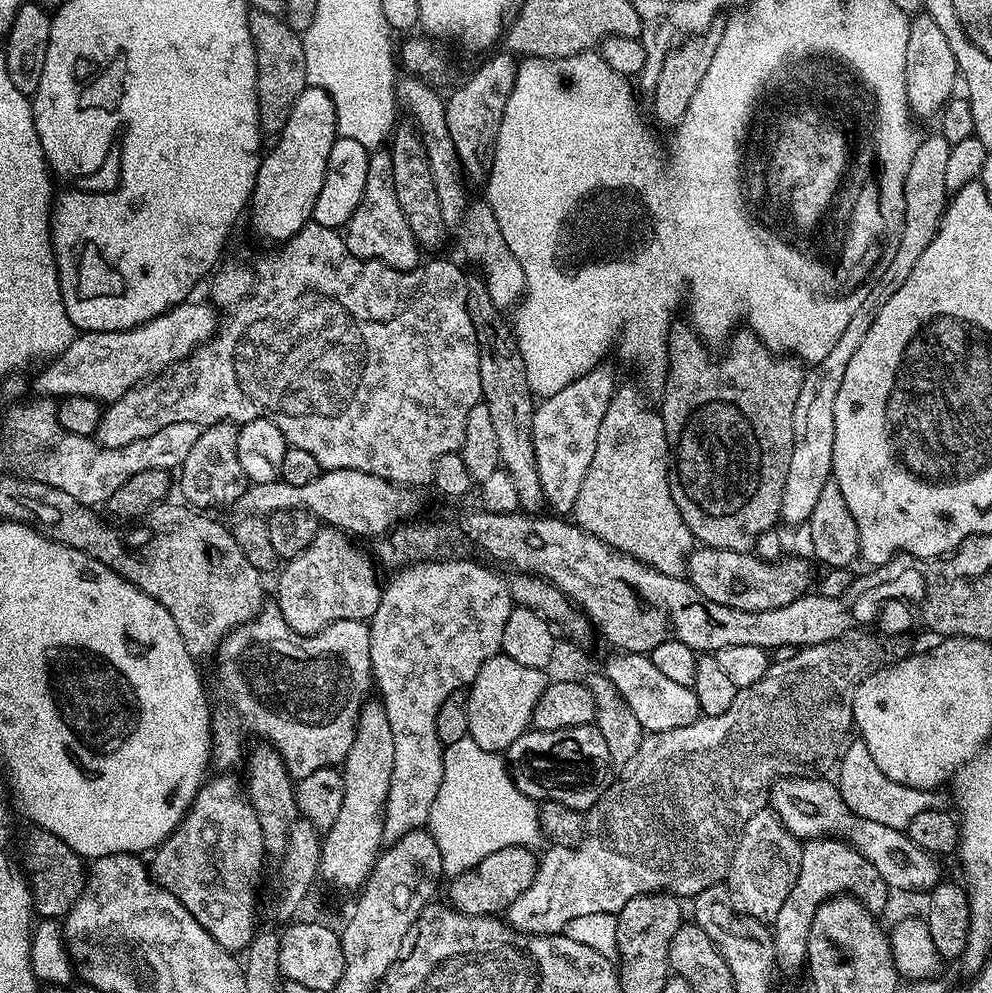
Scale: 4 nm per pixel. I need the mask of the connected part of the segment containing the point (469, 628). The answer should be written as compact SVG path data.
M445 558L443 560L432 560L423 564L413 564L401 569L396 575L393 575L396 577L389 584L387 581L383 585L380 593L380 605L368 624L368 629L370 630L372 678L378 692L380 688L378 696L386 710L386 718L390 718L390 730L394 730L394 734L396 735L394 774L390 782L388 801L384 807L384 838L388 842L402 838L402 834L410 834L415 828L424 828L427 825L430 806L434 806L434 797L438 794L438 786L442 786L442 770L444 769L444 749L446 746L438 738L438 730L436 729L438 706L442 706L442 702L446 702L446 698L450 698L450 694L454 694L454 690L468 688L473 678L478 674L482 662L486 662L491 656L497 655L501 651L502 632L505 629L506 620L510 617L514 607L514 601L508 589L508 580L505 577L500 577L494 569L487 568L487 566L492 566L489 566L487 563L484 563L485 565L475 564L472 560L452 559Z

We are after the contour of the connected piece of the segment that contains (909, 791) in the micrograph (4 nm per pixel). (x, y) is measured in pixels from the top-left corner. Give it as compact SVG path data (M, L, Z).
M859 738L853 740L841 751L836 768L836 775L838 774L836 785L843 801L856 816L866 818L870 822L881 823L882 826L905 831L915 815L920 814L922 810L940 809L947 805L947 797L944 798L941 791L910 787L887 778L874 762L864 740Z

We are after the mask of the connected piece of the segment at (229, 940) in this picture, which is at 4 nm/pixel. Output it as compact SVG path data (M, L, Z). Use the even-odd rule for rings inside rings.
M216 774L213 778L205 779L192 800L192 807L184 816L184 821L160 843L150 856L150 871L152 879L160 887L165 888L200 925L226 951L240 954L247 949L253 936L258 931L256 925L256 887L260 884L260 871L264 868L266 853L262 842L262 830L258 822L258 814L251 800L246 795L246 788L232 777L232 774Z

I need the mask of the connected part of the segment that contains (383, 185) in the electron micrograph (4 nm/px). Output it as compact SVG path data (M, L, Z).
M376 150L369 155L364 197L348 220L343 237L350 254L363 260L377 260L399 272L408 272L421 263L422 249L402 214L402 206L398 206L398 194L394 194L394 166L390 166L388 151Z

